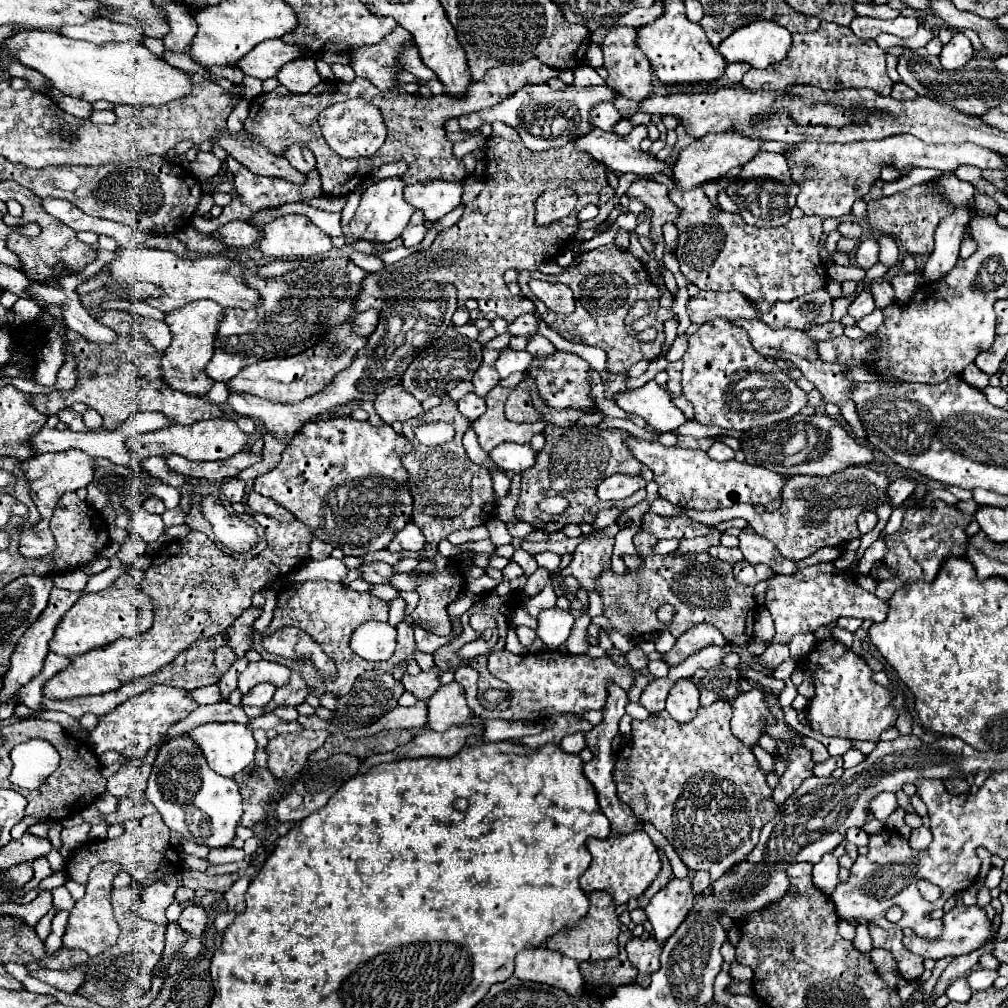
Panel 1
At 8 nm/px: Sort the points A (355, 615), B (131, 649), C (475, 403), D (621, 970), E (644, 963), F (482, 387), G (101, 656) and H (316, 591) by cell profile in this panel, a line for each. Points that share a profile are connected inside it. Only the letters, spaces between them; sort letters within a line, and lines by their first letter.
A H
B G
C
D
E
F

